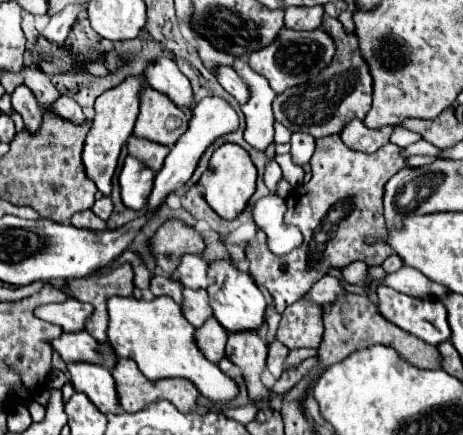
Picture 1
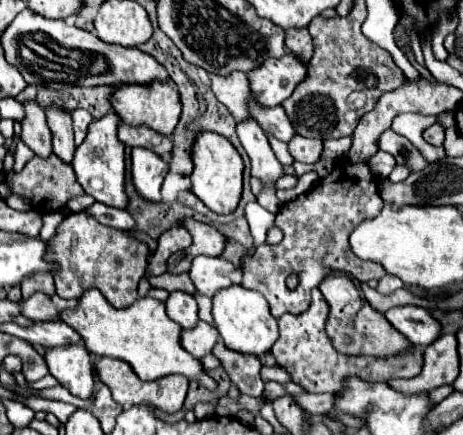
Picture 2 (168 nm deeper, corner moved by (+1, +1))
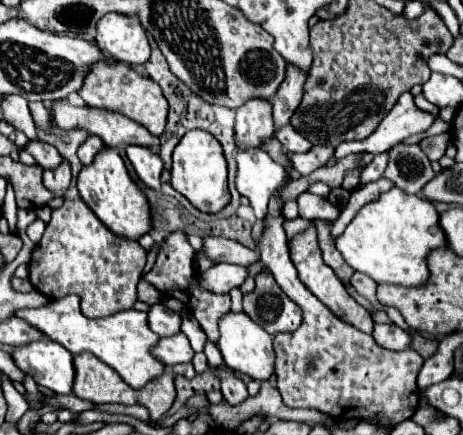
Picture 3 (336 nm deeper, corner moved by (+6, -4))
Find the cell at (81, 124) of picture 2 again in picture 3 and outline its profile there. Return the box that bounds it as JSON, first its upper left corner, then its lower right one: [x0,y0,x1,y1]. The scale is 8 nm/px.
[79,136,103,166]

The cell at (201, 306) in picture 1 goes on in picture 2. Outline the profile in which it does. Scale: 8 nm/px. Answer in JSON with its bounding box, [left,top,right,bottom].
[166,291,200,329]

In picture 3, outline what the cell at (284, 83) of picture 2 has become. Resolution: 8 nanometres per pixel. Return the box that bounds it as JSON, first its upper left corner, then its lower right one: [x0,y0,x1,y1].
[235,100,275,150]

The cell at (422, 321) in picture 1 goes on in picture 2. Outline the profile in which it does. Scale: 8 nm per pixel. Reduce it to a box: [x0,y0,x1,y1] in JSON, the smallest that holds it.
[386,305,442,345]

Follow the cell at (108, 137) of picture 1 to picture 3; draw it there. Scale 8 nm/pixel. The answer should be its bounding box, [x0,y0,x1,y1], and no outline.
[77,148,151,240]

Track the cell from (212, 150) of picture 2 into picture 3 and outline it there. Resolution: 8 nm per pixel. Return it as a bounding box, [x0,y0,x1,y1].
[171,130,229,214]

